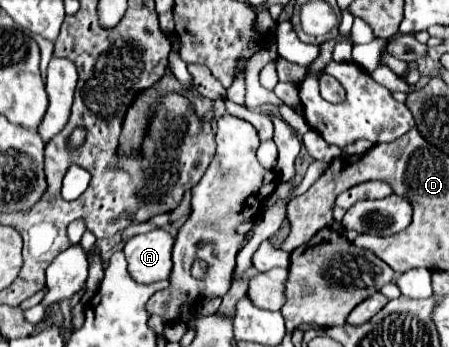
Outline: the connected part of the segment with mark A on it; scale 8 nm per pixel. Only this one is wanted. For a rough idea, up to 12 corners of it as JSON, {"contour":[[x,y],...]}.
{"contour":[[164,229],[124,243],[138,283],[170,277],[174,239]]}

